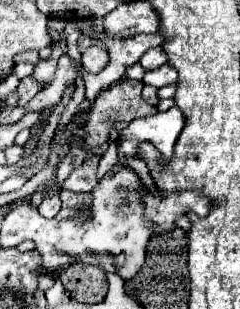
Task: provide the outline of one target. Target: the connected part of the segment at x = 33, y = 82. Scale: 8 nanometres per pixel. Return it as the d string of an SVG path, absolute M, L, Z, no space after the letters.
M24 78L24 80L20 80L20 88L18 88L20 102L28 102L32 98L32 86L38 86L38 84L40 82L36 78Z

